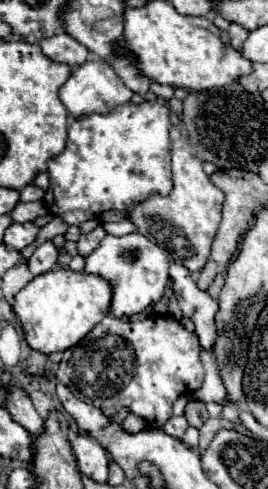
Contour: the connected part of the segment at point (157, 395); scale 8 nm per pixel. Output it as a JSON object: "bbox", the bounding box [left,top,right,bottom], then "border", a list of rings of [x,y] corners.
{"bbox":[55,315,205,427],"border":[[[105,315],[75,347],[63,353],[59,369],[55,373],[57,381],[77,391],[79,399],[89,401],[99,407],[103,415],[115,415],[119,409],[129,409],[139,415],[149,427],[163,427],[173,415],[173,403],[181,395],[195,393],[203,383],[205,369],[199,361],[199,339],[195,333],[187,331],[173,317],[147,317],[143,321],[123,321],[113,315]]]}

